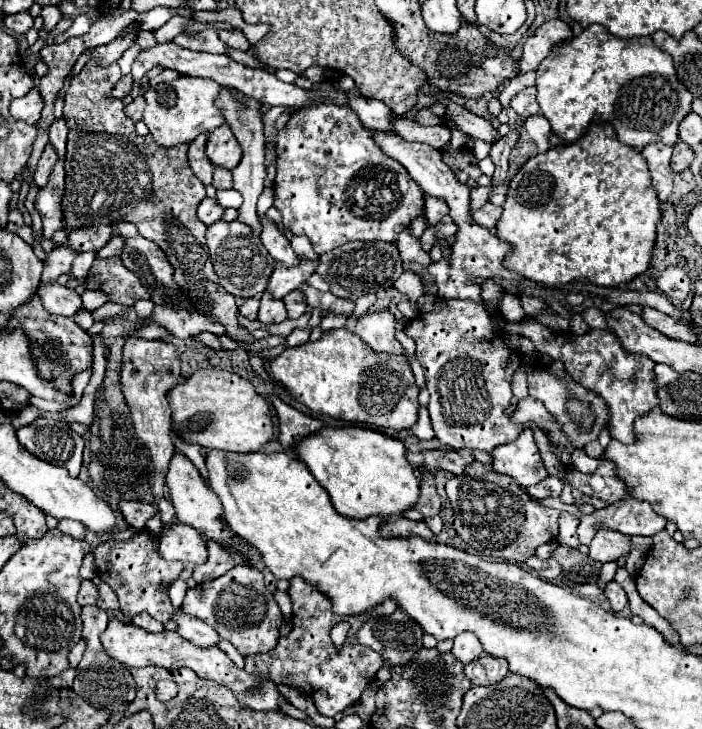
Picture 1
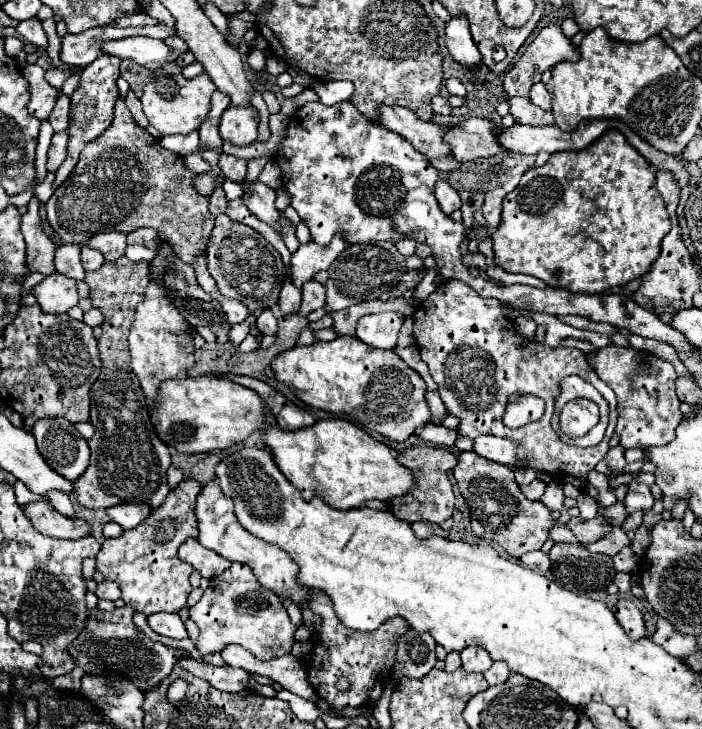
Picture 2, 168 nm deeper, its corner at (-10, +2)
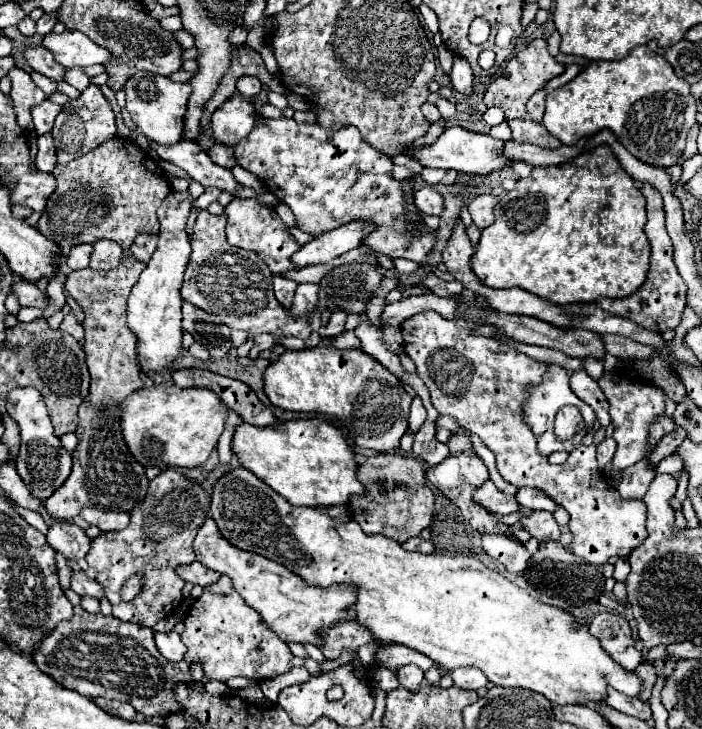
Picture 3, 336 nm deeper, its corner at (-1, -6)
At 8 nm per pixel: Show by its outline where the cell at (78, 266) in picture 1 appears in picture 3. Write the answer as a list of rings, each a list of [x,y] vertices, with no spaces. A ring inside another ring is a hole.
[[[75,245],[69,255],[67,255],[67,265],[71,271],[75,269],[85,269],[89,267],[89,257],[91,257],[93,245]]]

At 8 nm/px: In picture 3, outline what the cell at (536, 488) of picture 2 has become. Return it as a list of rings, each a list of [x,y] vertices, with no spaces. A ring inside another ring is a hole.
[[[487,481],[481,489],[477,489],[475,501],[479,501],[485,509],[491,509],[493,513],[499,513],[499,515],[507,515],[519,509],[517,497],[499,491],[493,481]]]

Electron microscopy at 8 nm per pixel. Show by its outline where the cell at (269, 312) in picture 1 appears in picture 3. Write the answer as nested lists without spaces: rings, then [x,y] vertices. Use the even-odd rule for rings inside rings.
[[[273,275],[273,289],[275,289],[275,297],[279,299],[279,303],[289,309],[291,303],[293,303],[293,295],[295,295],[295,287],[297,283],[295,281],[289,281],[281,275]]]

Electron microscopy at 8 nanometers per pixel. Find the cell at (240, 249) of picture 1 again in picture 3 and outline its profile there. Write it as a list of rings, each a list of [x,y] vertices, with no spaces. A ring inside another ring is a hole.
[[[199,211],[191,237],[193,253],[185,271],[181,297],[217,315],[229,329],[251,331],[253,335],[271,333],[275,337],[295,335],[299,339],[309,339],[309,315],[291,317],[291,313],[279,305],[271,289],[271,271],[267,263],[257,253],[231,245],[225,237],[225,223],[225,215]]]

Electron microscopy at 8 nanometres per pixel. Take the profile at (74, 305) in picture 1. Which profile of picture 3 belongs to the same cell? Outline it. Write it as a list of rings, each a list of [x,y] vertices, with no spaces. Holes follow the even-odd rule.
[[[15,281],[11,291],[17,293],[19,297],[19,303],[23,307],[37,307],[37,309],[45,309],[49,305],[49,297],[45,291],[41,291],[35,283],[29,283],[29,281]]]

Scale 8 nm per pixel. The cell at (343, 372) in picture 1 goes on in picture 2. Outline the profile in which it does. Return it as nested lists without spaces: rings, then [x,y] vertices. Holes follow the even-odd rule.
[[[336,337],[328,343],[318,341],[308,347],[292,347],[280,353],[270,363],[270,367],[276,379],[294,389],[296,397],[306,405],[336,415],[346,415],[356,423],[360,423],[362,427],[376,431],[392,441],[406,441],[418,427],[424,427],[430,419],[430,409],[424,399],[426,393],[424,379],[414,369],[410,369],[394,351],[372,349],[370,345],[364,345],[356,337]]]

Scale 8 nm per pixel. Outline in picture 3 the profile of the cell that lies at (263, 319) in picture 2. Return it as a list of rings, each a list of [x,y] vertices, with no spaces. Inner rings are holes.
[[[265,333],[265,335],[255,335],[255,337],[253,337],[253,343],[255,343],[255,345],[253,345],[253,349],[249,351],[249,357],[255,359],[261,351],[271,349],[271,347],[275,345],[275,337],[271,337],[271,335],[267,335],[267,333]]]

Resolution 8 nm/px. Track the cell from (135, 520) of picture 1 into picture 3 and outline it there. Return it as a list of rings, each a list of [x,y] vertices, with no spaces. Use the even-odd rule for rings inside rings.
[[[83,509],[83,519],[89,525],[99,527],[101,531],[121,531],[129,525],[129,513],[117,513],[117,511],[99,511],[99,509]]]

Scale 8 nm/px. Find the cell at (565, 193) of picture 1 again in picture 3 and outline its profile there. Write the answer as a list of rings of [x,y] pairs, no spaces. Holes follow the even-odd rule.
[[[599,145],[571,163],[535,167],[527,179],[519,179],[515,189],[505,193],[497,203],[495,221],[481,231],[471,269],[487,287],[523,287],[555,305],[597,301],[601,297],[629,297],[643,285],[649,269],[651,247],[645,235],[645,207],[643,193],[607,145]]]

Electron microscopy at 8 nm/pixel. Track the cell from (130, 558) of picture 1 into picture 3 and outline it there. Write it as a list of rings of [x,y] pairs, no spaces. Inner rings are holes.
[[[165,469],[151,481],[147,501],[131,511],[131,523],[127,529],[119,533],[101,533],[97,539],[93,539],[85,559],[89,567],[97,569],[97,581],[105,587],[105,595],[113,605],[115,617],[153,627],[157,621],[167,617],[169,607],[177,607],[181,603],[181,589],[185,581],[175,573],[175,567],[195,561],[193,539],[207,517],[209,499],[211,497],[199,483],[183,477],[177,471]],[[137,573],[145,575],[143,587],[133,601],[123,601],[121,587],[125,577],[133,577]]]

